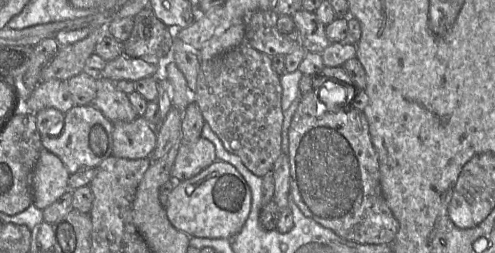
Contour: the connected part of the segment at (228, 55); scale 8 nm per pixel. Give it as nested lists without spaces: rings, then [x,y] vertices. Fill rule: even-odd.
[[[243,42],[212,59],[201,61],[193,91],[193,101],[226,151],[238,156],[258,177],[272,171],[281,154],[283,110],[279,79],[272,68],[271,57]]]

